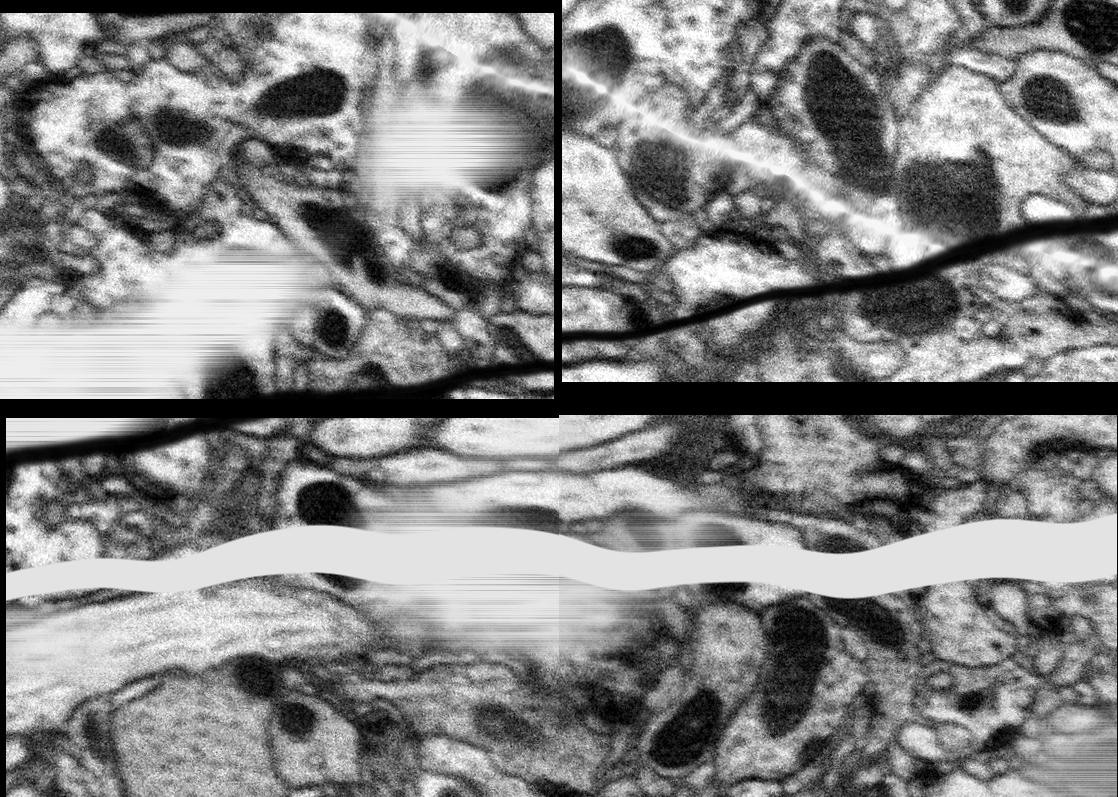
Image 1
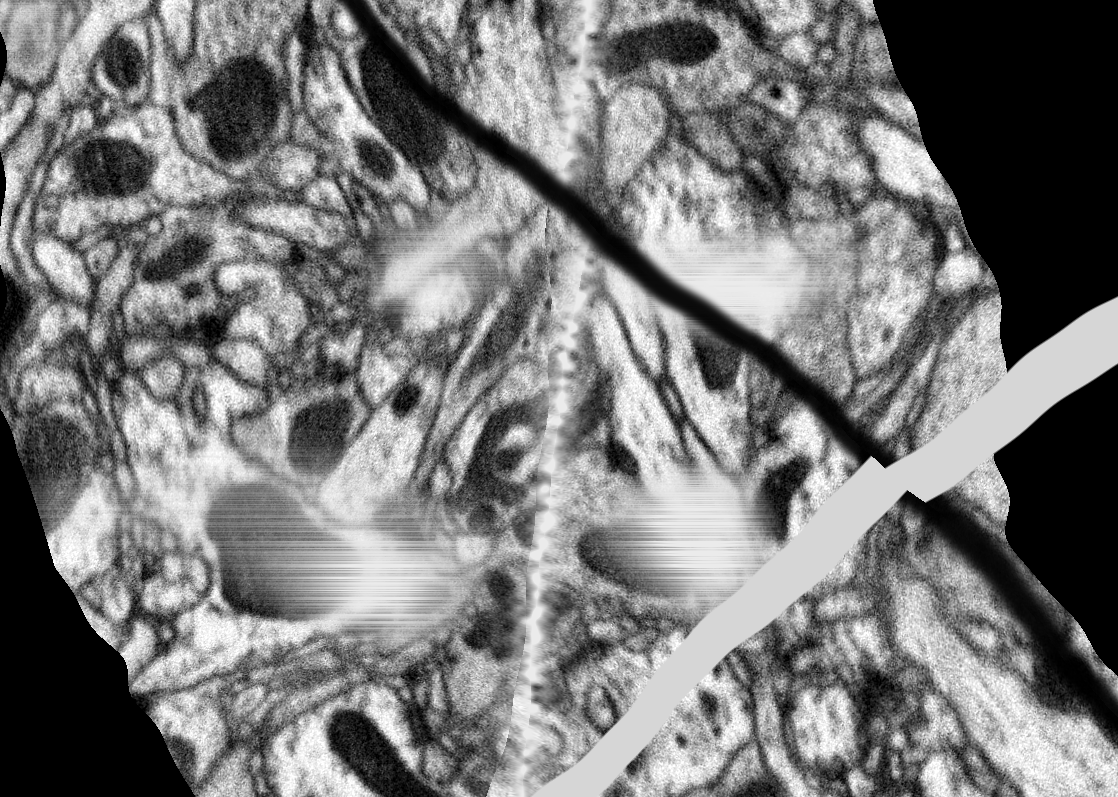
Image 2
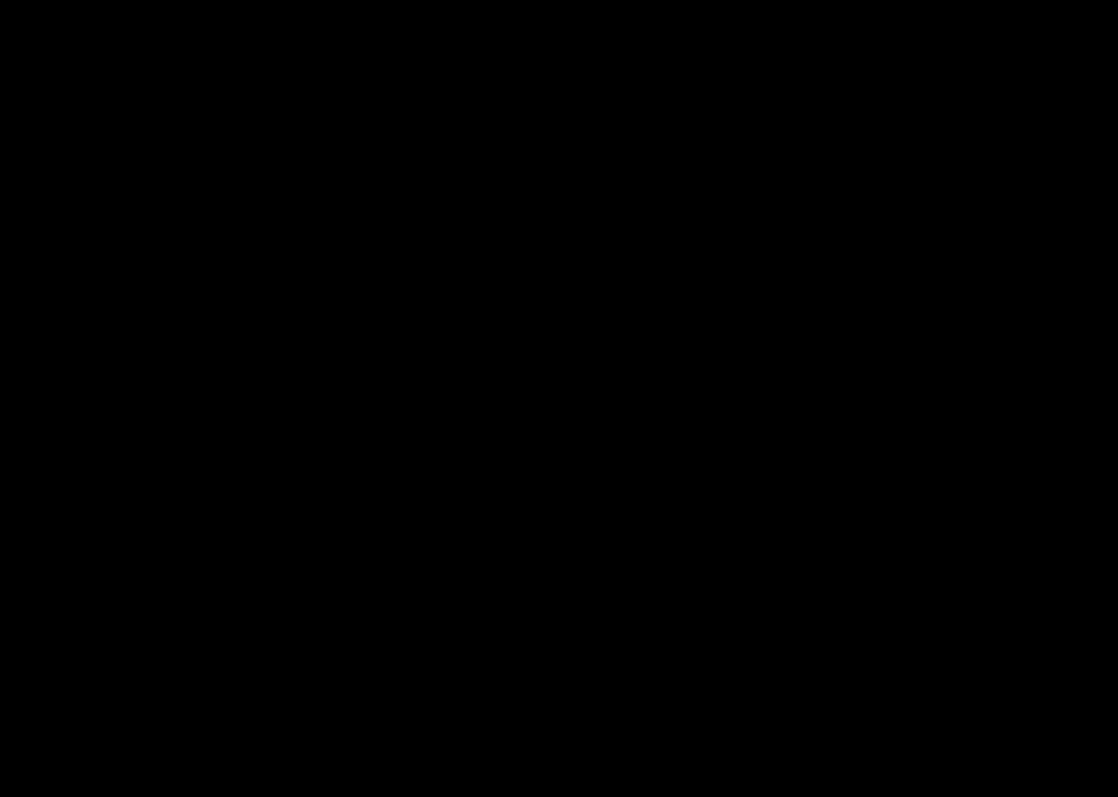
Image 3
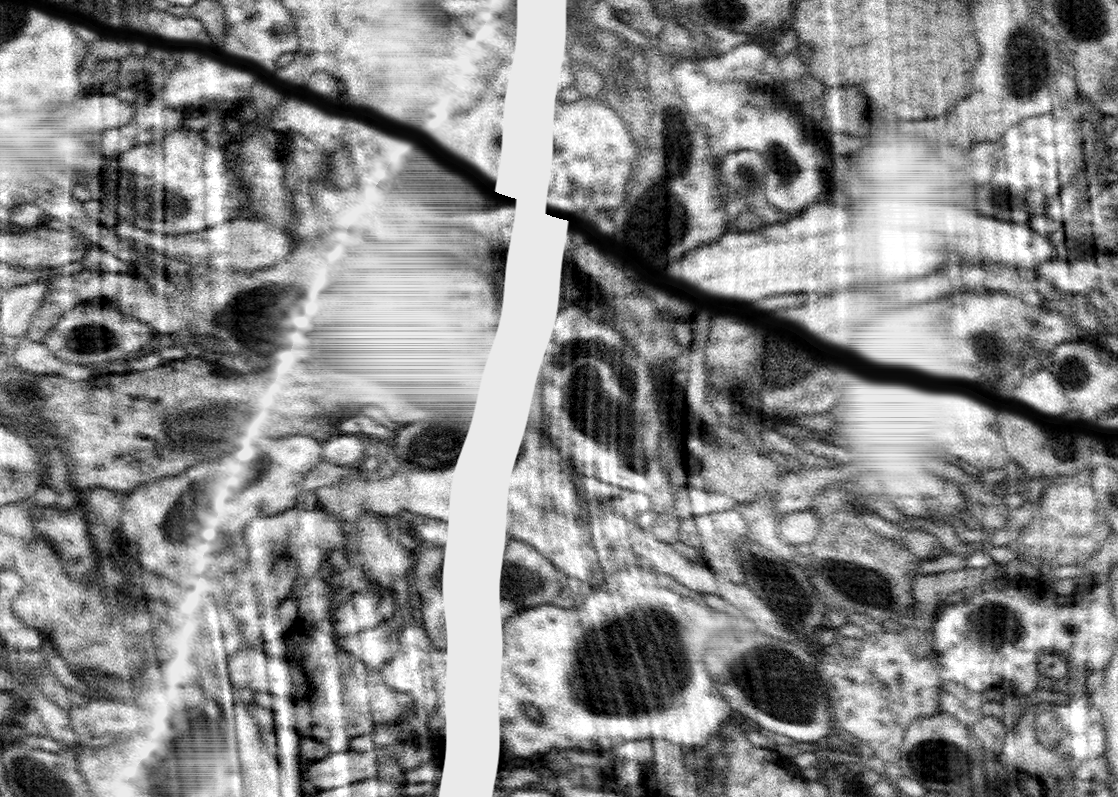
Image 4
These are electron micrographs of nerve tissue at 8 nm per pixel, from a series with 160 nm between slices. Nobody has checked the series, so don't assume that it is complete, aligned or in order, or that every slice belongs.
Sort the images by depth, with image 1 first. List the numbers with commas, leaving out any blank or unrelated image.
1, 2, 4

